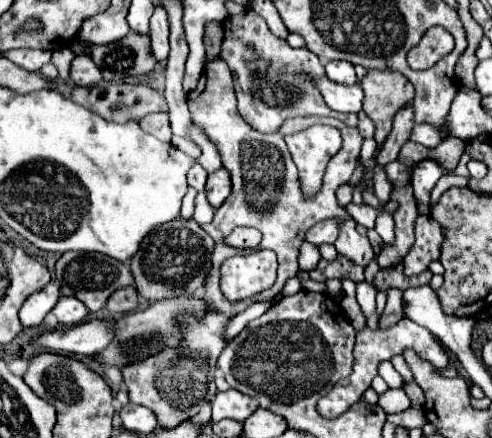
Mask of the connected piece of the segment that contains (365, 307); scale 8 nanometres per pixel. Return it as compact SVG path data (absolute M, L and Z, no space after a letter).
M367 281L357 283L357 303L361 307L361 311L365 313L365 317L369 319L369 325L375 323L379 317L375 315L375 289L373 285L369 285Z

